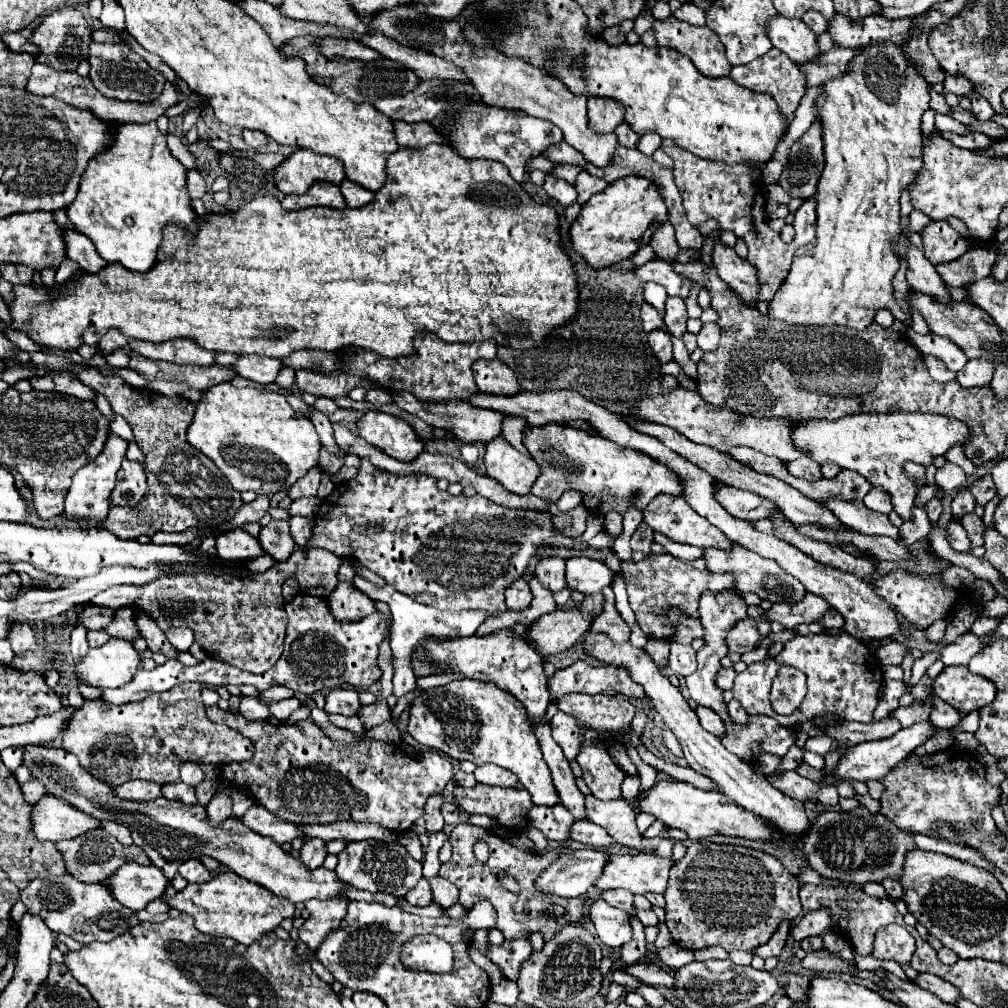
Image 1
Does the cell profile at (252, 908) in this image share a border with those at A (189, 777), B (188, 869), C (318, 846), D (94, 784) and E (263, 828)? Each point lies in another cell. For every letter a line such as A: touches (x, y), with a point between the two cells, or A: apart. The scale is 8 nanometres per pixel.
A: apart
B: touches (201, 882)
C: apart
D: touches (260, 885)
E: apart

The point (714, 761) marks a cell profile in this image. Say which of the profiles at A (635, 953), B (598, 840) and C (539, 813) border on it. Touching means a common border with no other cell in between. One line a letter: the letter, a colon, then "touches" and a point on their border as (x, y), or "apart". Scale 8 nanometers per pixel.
A: apart
B: apart
C: apart

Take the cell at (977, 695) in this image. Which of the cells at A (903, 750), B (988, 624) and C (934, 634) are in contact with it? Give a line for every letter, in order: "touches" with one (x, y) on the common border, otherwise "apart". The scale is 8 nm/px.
A: apart
B: apart
C: apart

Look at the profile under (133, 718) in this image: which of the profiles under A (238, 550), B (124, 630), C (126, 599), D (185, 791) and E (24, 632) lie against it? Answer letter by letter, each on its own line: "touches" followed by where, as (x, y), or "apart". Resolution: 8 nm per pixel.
A: apart
B: apart
C: apart
D: touches (170, 782)
E: apart

